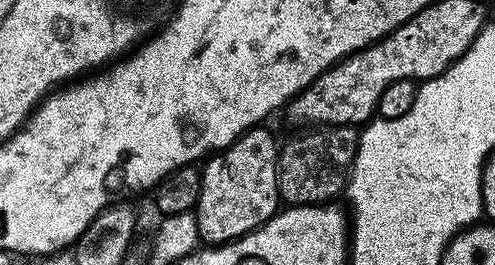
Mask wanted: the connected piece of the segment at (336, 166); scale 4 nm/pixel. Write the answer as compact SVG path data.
M324 127L301 132L281 148L278 156L278 194L289 206L315 206L329 202L334 195L340 195L348 181L357 142L350 139L351 131L346 127Z

